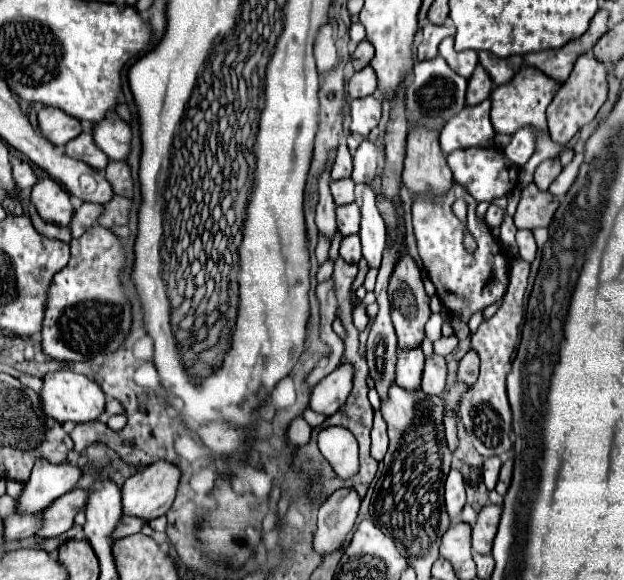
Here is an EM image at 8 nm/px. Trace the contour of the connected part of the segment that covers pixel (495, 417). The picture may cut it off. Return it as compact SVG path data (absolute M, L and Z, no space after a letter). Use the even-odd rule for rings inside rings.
M513 260L509 268L509 288L505 292L501 308L471 336L471 350L475 350L481 358L481 374L479 380L467 390L467 394L461 398L459 416L467 430L467 436L471 438L475 450L483 456L501 456L511 450L511 408L507 402L507 390L505 390L505 378L511 370L511 356L517 348L519 340L519 326L523 322L523 298L529 278L529 262L525 260Z

